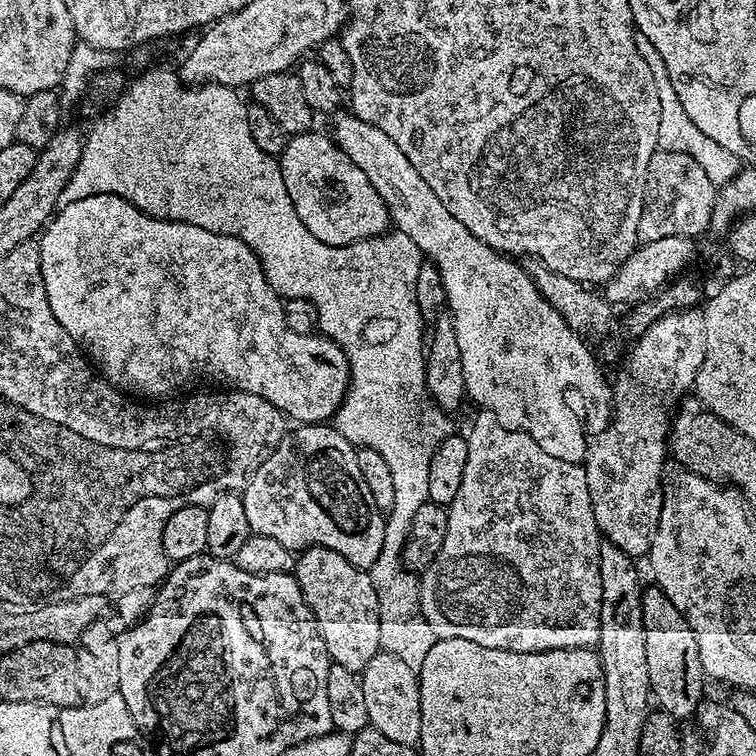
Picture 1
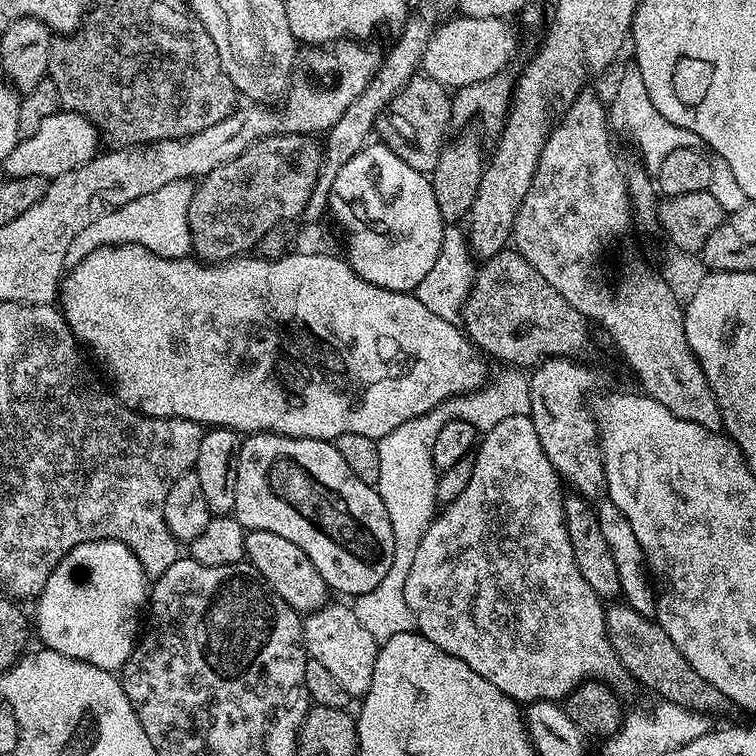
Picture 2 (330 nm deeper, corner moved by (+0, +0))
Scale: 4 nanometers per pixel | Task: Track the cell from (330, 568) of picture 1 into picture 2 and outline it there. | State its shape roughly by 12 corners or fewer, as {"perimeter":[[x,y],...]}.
{"perimeter":[[251,530],[247,563],[297,612],[330,589],[294,542]]}

